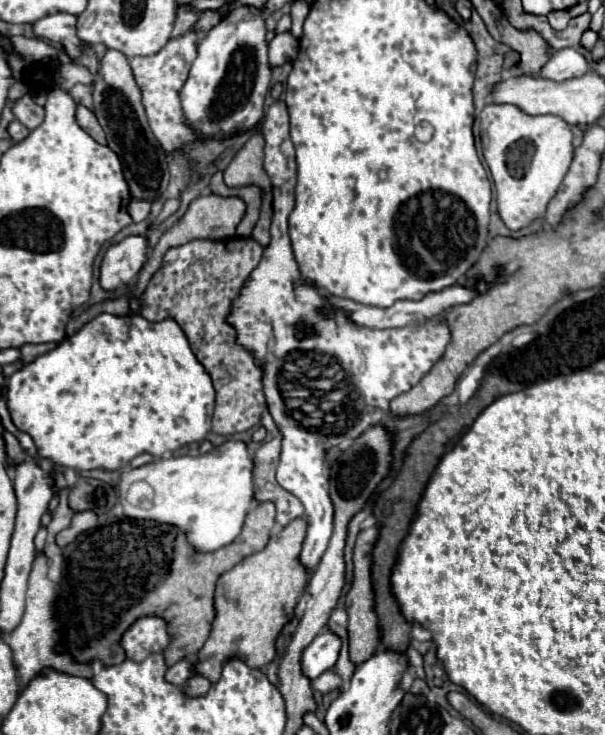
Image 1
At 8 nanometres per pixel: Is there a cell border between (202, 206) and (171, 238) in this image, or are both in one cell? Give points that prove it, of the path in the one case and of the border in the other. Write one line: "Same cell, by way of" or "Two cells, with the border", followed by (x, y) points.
Same cell, by way of (191, 224)

